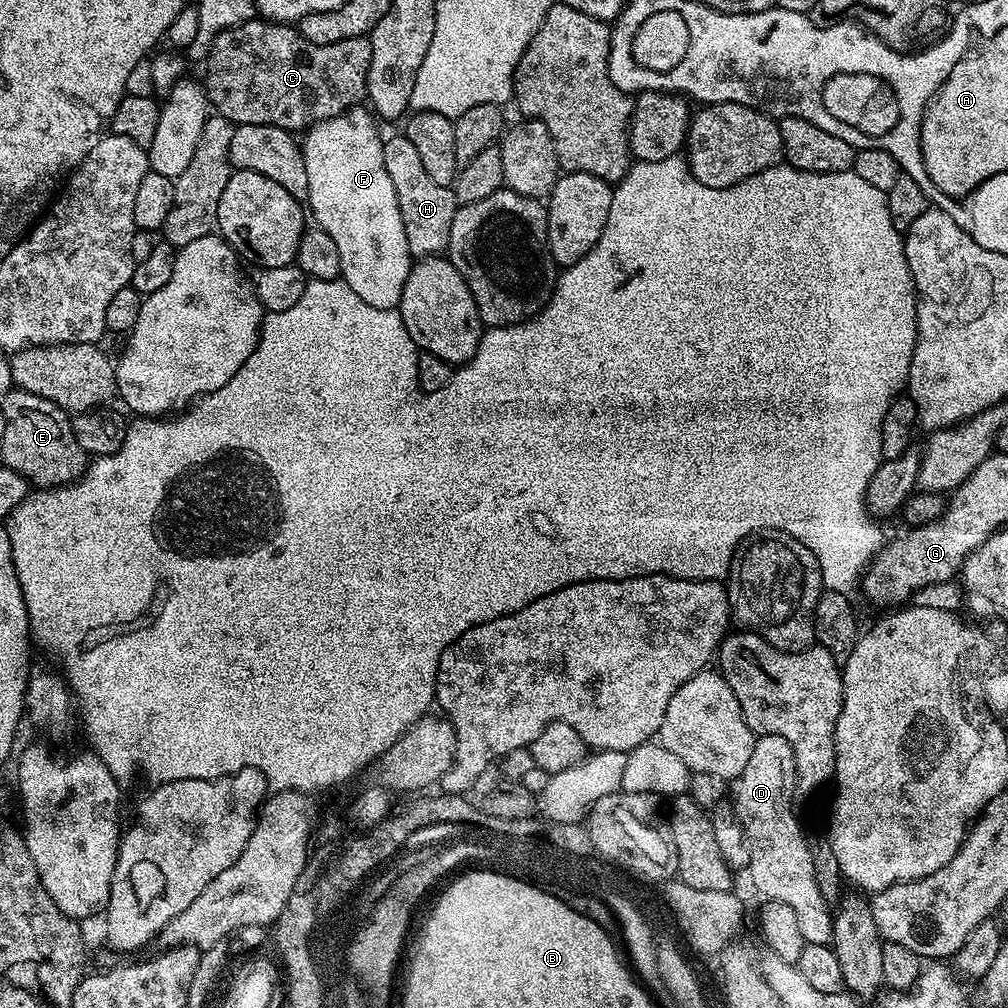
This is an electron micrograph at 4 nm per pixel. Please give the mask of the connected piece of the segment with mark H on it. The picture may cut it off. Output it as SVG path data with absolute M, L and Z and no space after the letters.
M388 136L383 143L383 161L397 194L398 208L401 210L411 255L423 258L443 253L450 238L450 222L454 222L454 214L458 207L455 191L446 186L438 186L438 182L430 179L430 174L426 174L426 169L422 166L422 157L408 136Z

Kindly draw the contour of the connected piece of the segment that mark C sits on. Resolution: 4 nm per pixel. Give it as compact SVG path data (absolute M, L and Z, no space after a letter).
M253 18L218 33L212 39L212 47L206 53L208 69L204 72L202 83L215 115L225 116L233 126L265 124L296 134L300 132L299 128L307 130L320 120L343 115L367 97L371 49L372 41L368 36L318 46L287 23Z

